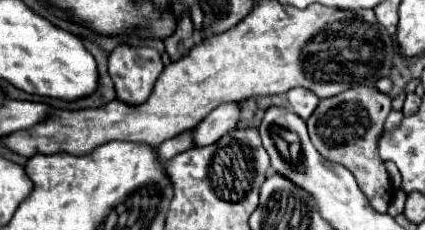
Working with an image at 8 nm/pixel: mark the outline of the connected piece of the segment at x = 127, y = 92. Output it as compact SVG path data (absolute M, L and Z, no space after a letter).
M118 44L110 52L108 72L114 80L116 96L126 104L142 104L152 92L162 70L162 58L154 48Z

